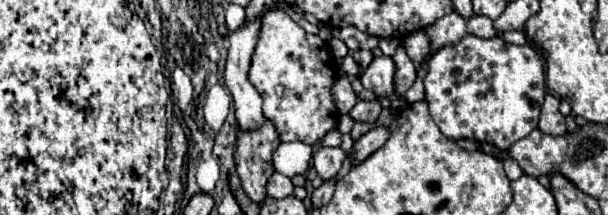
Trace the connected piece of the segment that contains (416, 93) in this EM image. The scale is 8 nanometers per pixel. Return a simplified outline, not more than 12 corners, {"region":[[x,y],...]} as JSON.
{"region":[[427,62],[418,70],[416,81],[405,94],[412,104],[425,98],[423,84]]}

